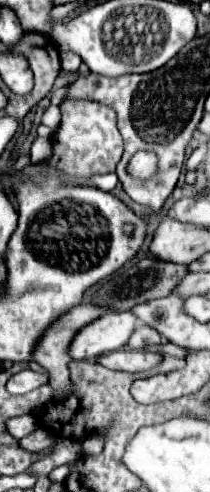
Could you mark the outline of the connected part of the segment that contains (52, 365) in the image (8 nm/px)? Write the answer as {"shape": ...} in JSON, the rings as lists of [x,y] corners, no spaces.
{"shape":[[[82,303],[82,305],[74,307],[74,309],[70,309],[66,315],[62,315],[62,317],[46,331],[46,335],[44,335],[42,341],[40,341],[40,345],[36,347],[36,351],[34,351],[36,355],[32,355],[32,357],[36,359],[36,363],[40,363],[40,365],[48,371],[50,387],[52,387],[56,399],[62,399],[62,397],[68,393],[68,387],[72,385],[72,381],[70,381],[70,371],[68,371],[68,363],[72,361],[72,357],[68,355],[68,347],[72,345],[72,339],[76,337],[76,333],[78,333],[84,325],[92,323],[94,319],[102,317],[102,315],[108,313],[108,311],[110,311],[110,309],[108,309],[108,307],[102,307],[102,305]]]}

